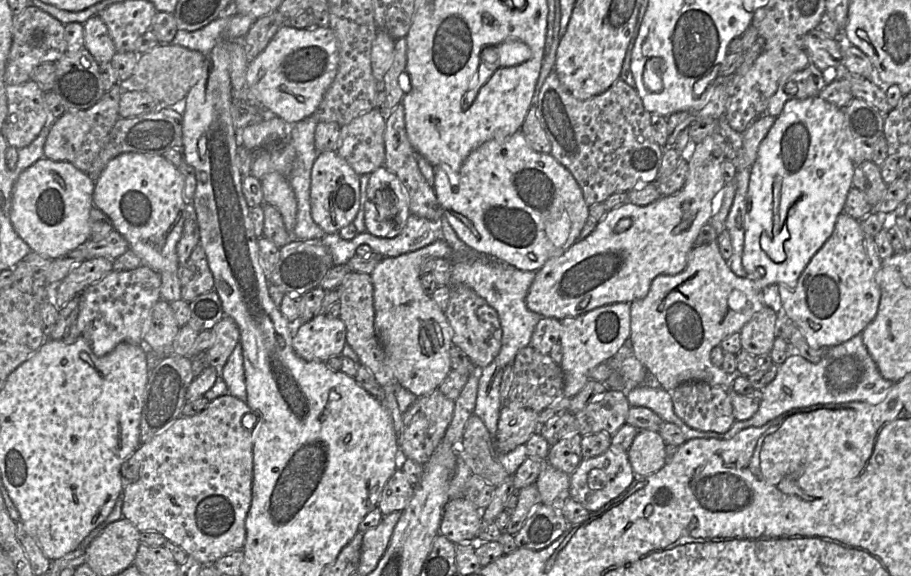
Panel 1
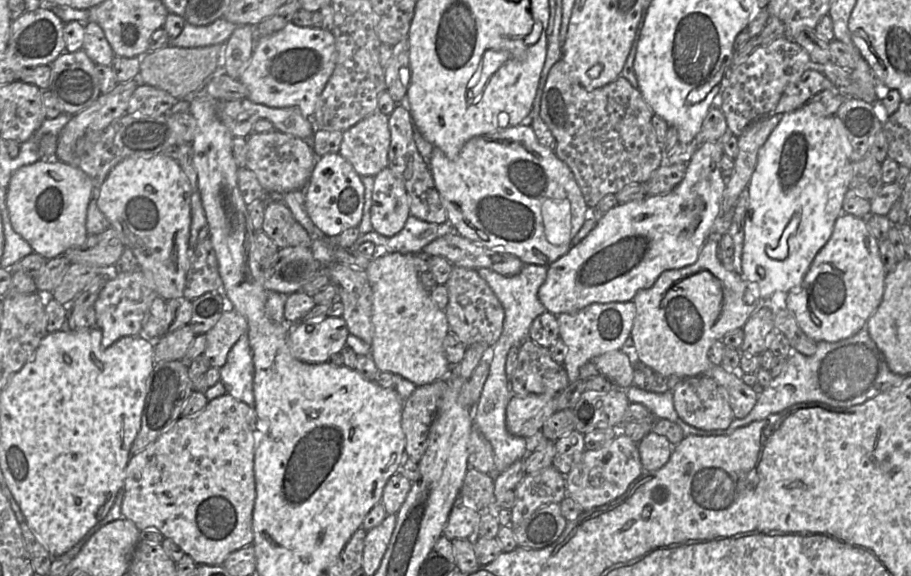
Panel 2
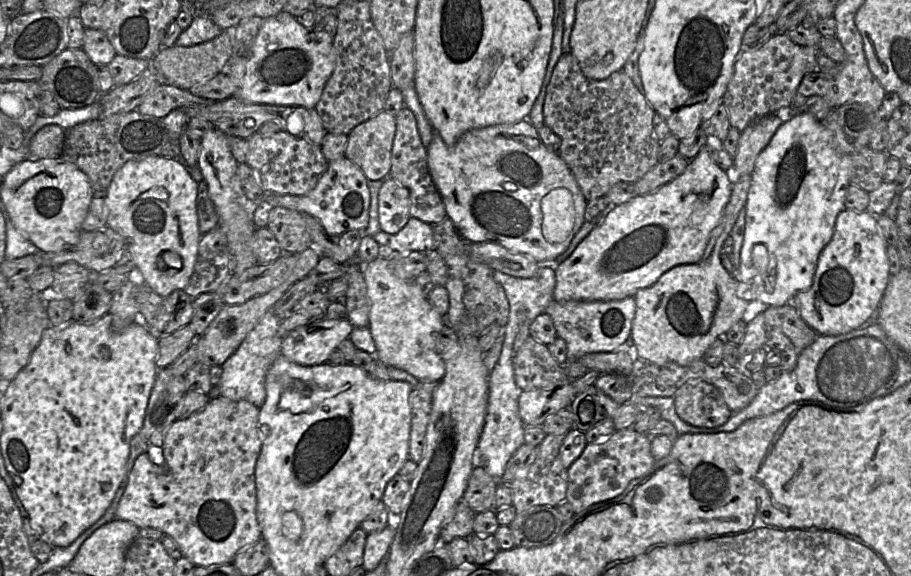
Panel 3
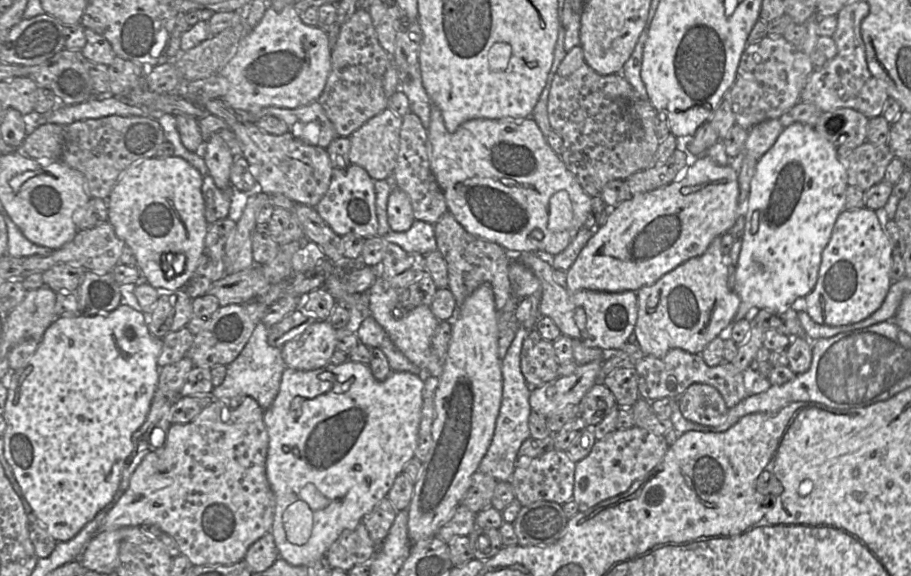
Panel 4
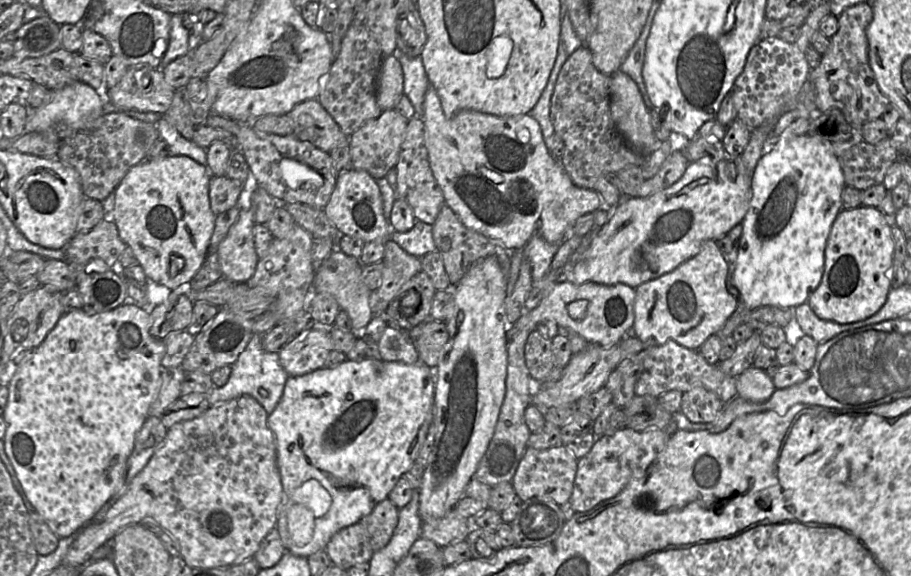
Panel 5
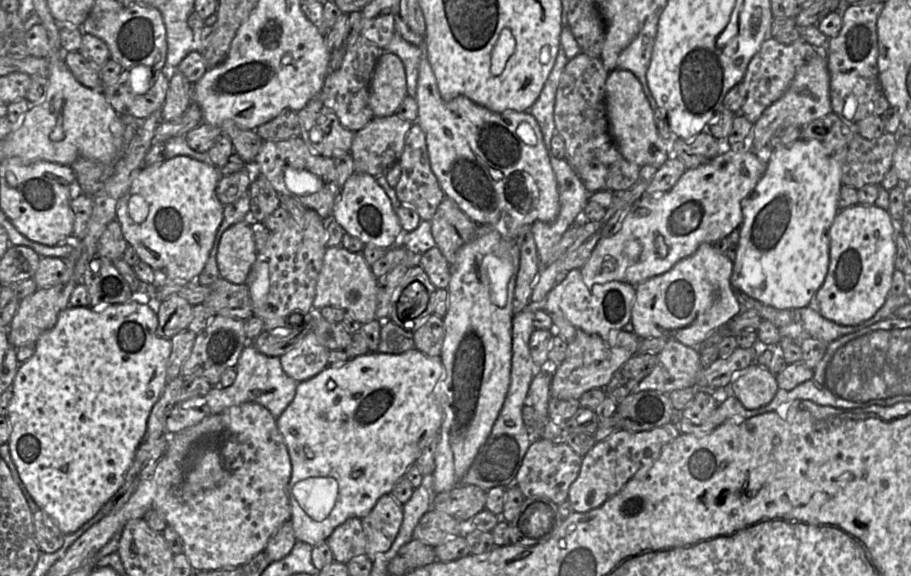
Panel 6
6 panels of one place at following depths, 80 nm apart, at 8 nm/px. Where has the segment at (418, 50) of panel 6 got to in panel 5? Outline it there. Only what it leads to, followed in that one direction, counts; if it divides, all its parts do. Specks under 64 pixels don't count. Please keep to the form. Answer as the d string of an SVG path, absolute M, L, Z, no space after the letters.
M396 50L393 53L400 61L404 75L404 94L412 103L416 115L421 116L426 91L429 86L429 80L423 65L421 55L409 57Z

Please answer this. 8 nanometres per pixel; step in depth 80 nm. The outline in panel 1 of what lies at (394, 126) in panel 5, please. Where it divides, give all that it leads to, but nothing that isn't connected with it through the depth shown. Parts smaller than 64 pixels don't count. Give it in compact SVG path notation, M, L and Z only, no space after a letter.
M377 109L365 112L341 126L336 152L358 175L371 174L385 161L385 129L386 118Z

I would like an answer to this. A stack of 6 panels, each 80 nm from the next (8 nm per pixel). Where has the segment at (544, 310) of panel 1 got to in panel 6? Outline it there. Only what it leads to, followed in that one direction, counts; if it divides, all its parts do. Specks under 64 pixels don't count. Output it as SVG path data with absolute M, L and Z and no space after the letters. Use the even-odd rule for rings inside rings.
M723 148L709 163L698 168L687 169L676 185L660 195L642 196L624 216L619 229L610 236L601 238L589 259L580 268L583 282L588 286L595 283L619 281L637 286L639 283L670 270L682 259L691 256L702 243L712 244L727 237L742 222L742 202L754 191L767 169L768 153L771 148L757 153L752 150L734 152ZM614 260L613 270L604 270L604 263Z

